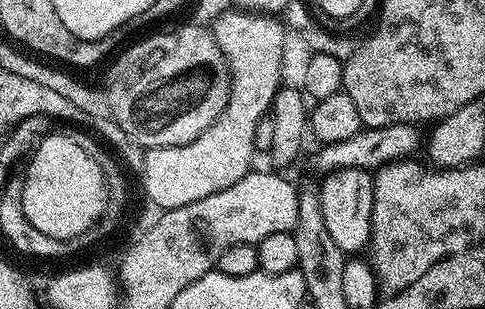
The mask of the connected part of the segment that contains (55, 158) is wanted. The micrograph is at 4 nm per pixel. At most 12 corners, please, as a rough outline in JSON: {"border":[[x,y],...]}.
{"border":[[72,135],[46,136],[23,172],[23,212],[75,238],[104,215],[99,163]]}

